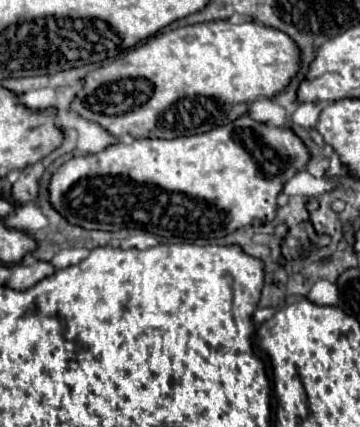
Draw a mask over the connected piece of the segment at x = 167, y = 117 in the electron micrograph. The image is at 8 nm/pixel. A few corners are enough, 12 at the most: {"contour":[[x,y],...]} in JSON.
{"contour":[[227,20],[156,34],[71,102],[111,136],[247,114],[299,70],[287,34]]}

